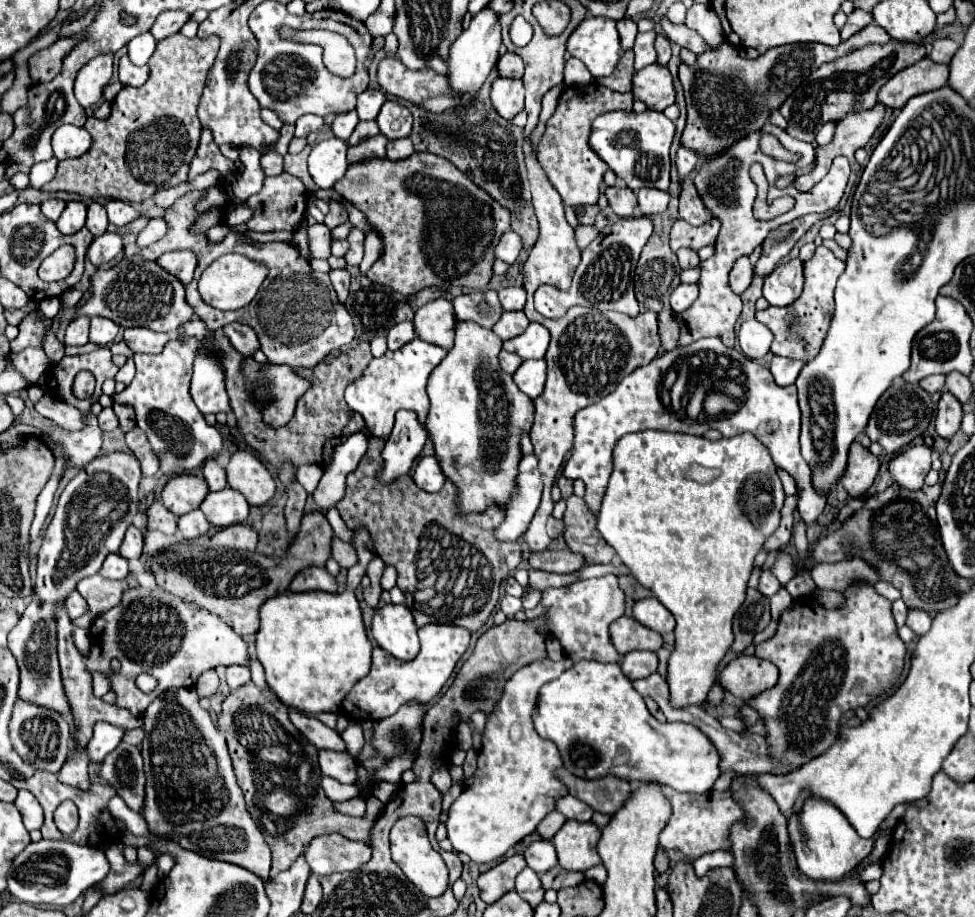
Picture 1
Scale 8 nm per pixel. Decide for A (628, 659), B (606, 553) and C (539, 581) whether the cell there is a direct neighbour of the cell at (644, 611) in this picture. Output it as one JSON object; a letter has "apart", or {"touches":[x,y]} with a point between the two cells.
{"A":"apart","B":"apart","C":"apart"}

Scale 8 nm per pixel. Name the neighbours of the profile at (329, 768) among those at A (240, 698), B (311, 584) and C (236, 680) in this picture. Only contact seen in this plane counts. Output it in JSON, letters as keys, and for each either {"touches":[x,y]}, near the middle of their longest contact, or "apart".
{"A":{"touches":[318,763]},"B":"apart","C":"apart"}

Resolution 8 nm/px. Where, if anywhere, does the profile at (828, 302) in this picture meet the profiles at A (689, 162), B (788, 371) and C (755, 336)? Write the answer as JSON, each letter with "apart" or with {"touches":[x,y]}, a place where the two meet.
{"A":"apart","B":{"touches":[790,358]},"C":{"touches":[769,329]}}

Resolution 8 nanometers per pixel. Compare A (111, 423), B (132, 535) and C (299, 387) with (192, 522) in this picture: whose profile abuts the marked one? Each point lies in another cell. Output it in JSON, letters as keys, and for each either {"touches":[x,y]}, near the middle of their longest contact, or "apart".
{"A":"apart","B":"apart","C":"apart"}

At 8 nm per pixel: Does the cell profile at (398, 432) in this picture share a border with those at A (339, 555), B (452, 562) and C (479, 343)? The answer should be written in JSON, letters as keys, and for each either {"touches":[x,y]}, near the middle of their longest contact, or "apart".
{"A":"apart","B":{"touches":[382,465]},"C":{"touches":[425,430]}}

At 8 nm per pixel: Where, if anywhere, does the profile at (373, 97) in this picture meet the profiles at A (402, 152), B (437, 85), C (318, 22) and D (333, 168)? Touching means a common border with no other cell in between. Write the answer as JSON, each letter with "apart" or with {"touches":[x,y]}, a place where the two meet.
{"A":"apart","B":{"touches":[384,91]},"C":{"touches":[357,96]},"D":"apart"}

